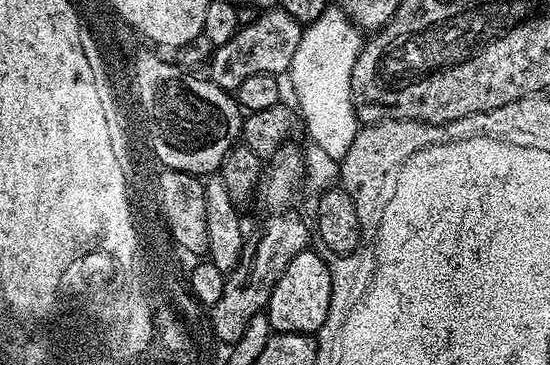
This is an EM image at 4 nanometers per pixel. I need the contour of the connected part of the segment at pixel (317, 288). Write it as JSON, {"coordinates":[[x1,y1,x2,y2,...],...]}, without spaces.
{"coordinates":[[312,249,298,253,298,257,294,257,294,261,286,265,286,273,278,277,274,293,270,293,266,314,273,332,312,335,319,331,330,309,331,285,331,269,327,258,315,255]]}

